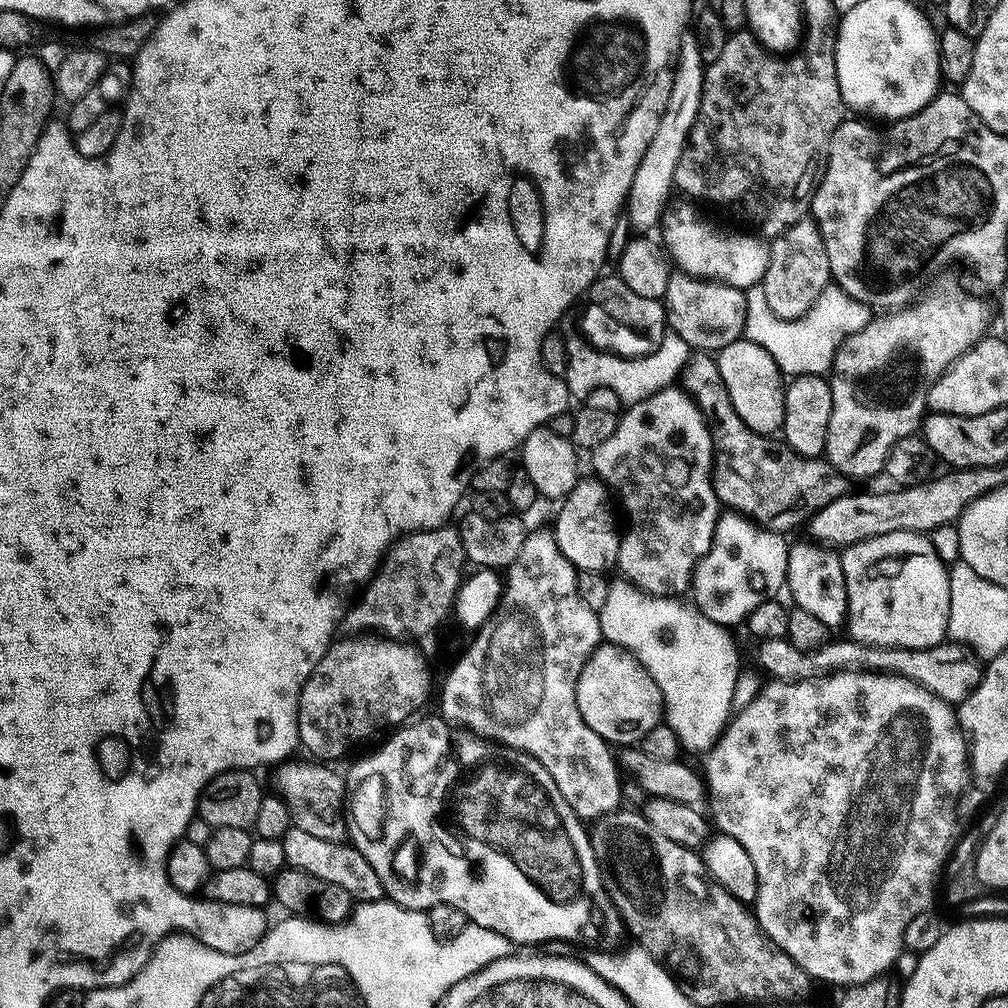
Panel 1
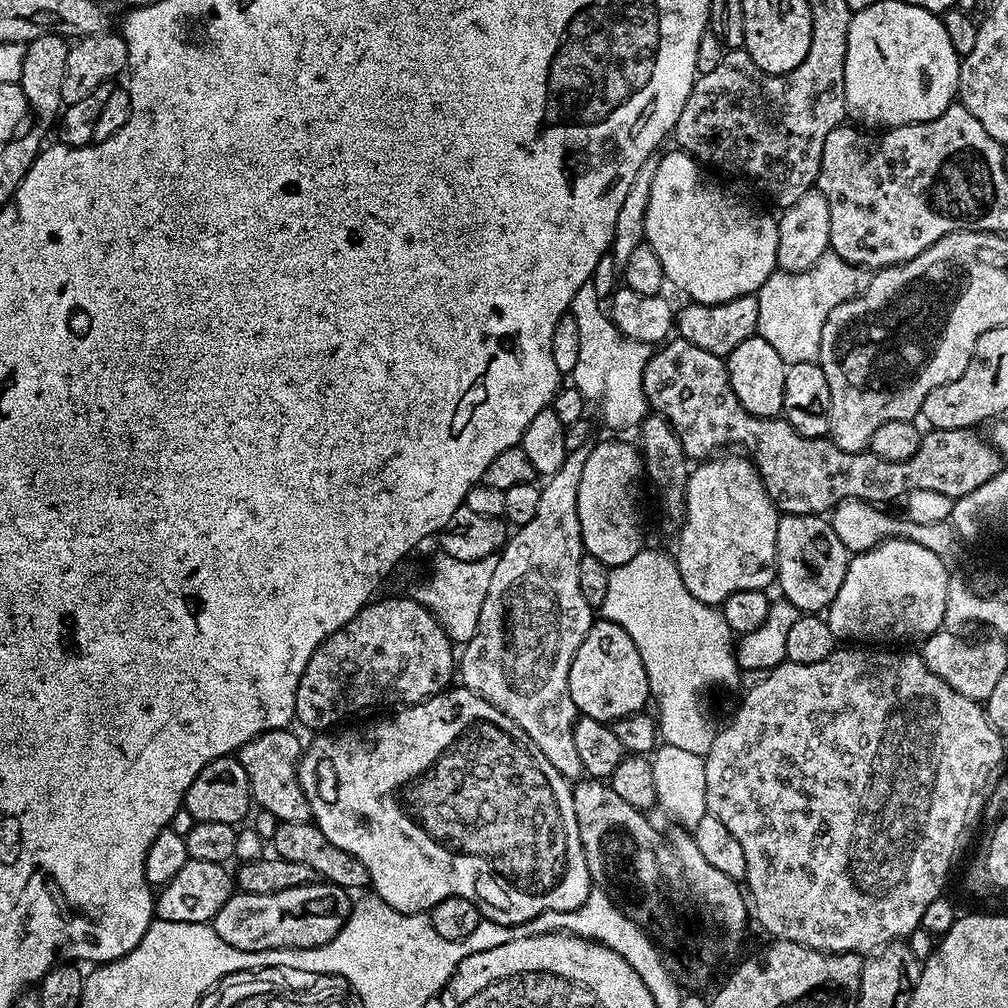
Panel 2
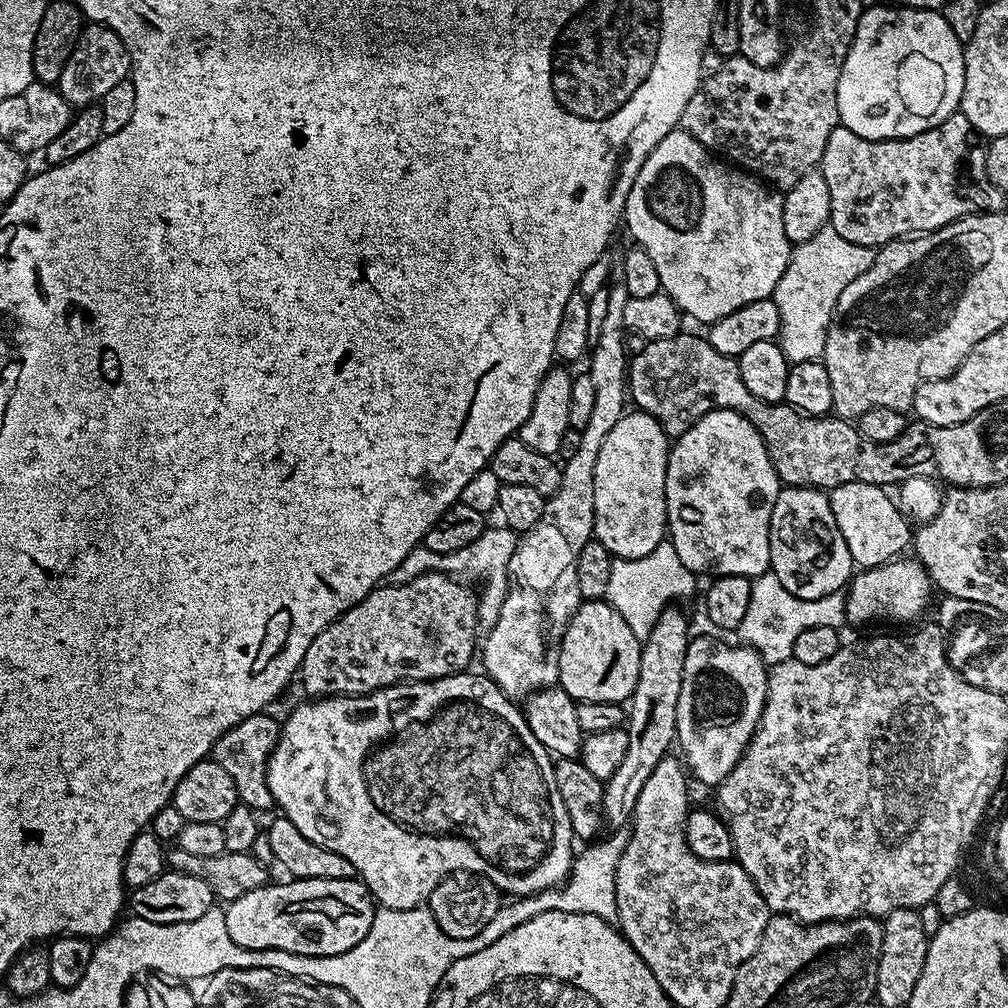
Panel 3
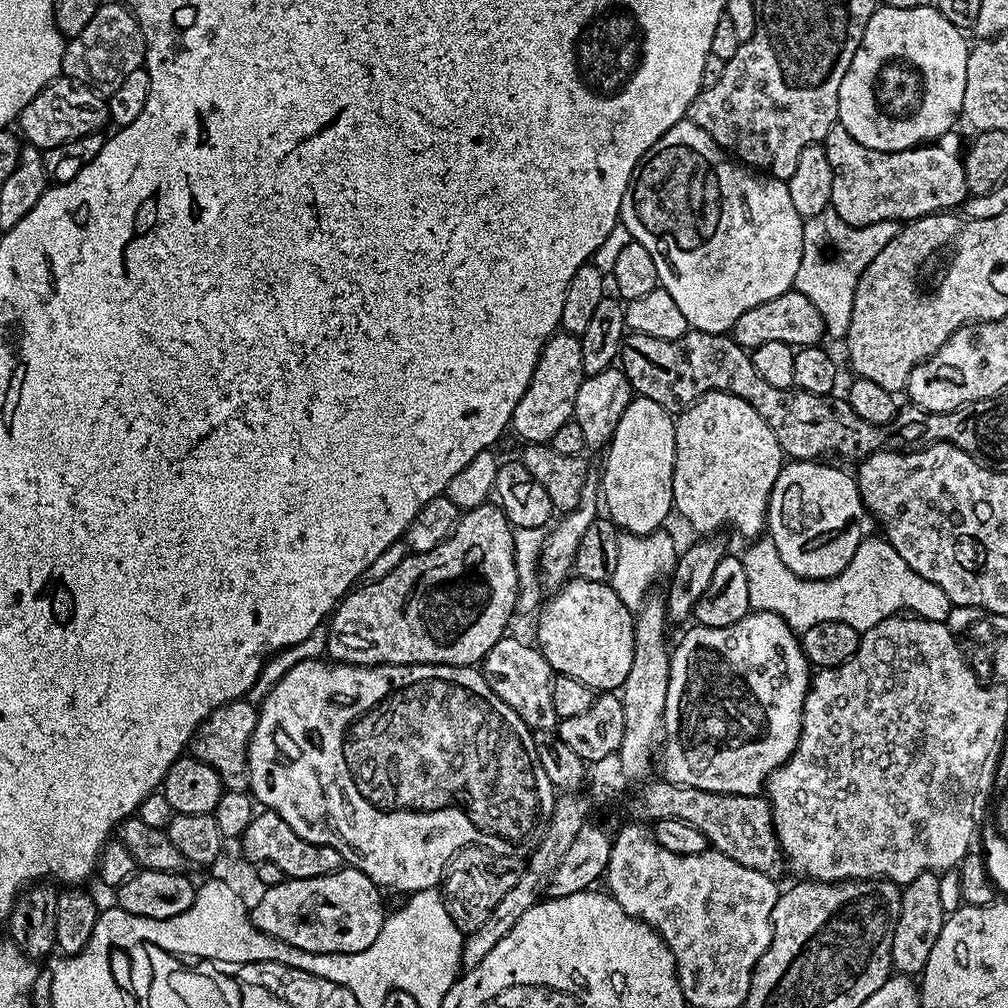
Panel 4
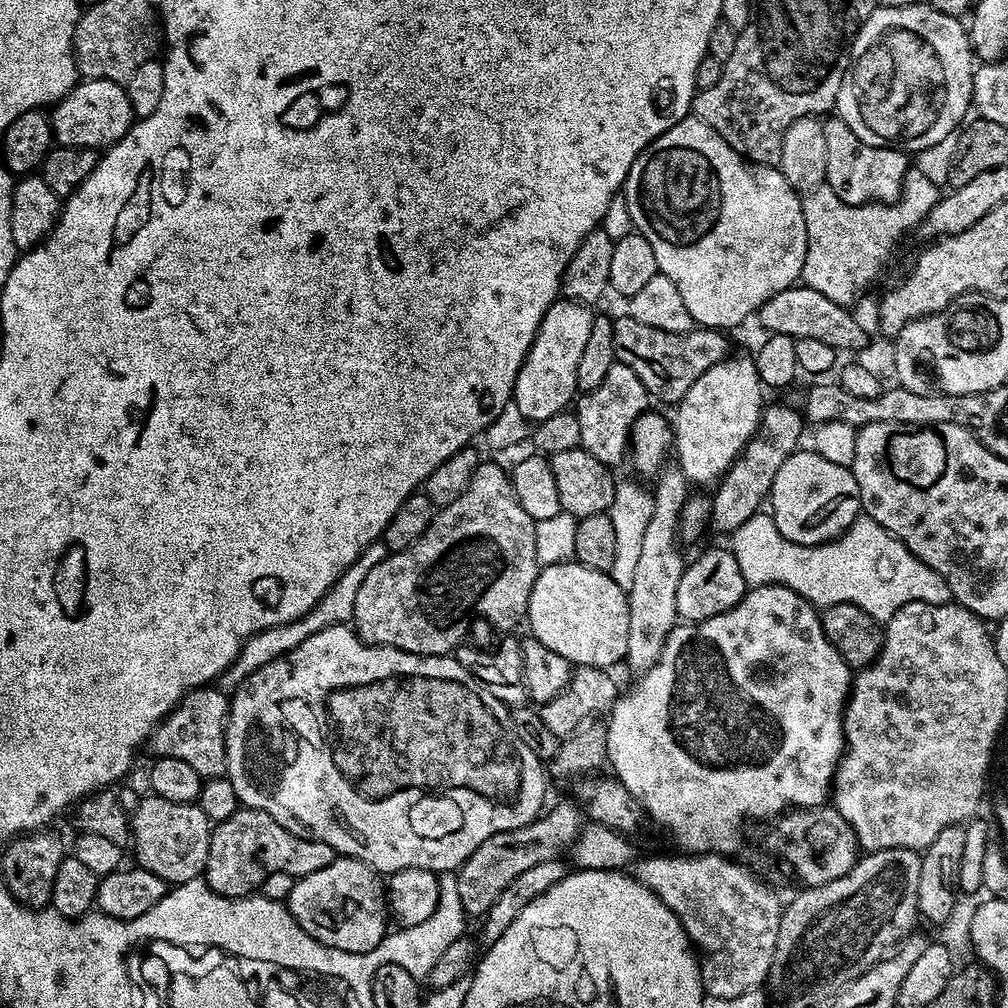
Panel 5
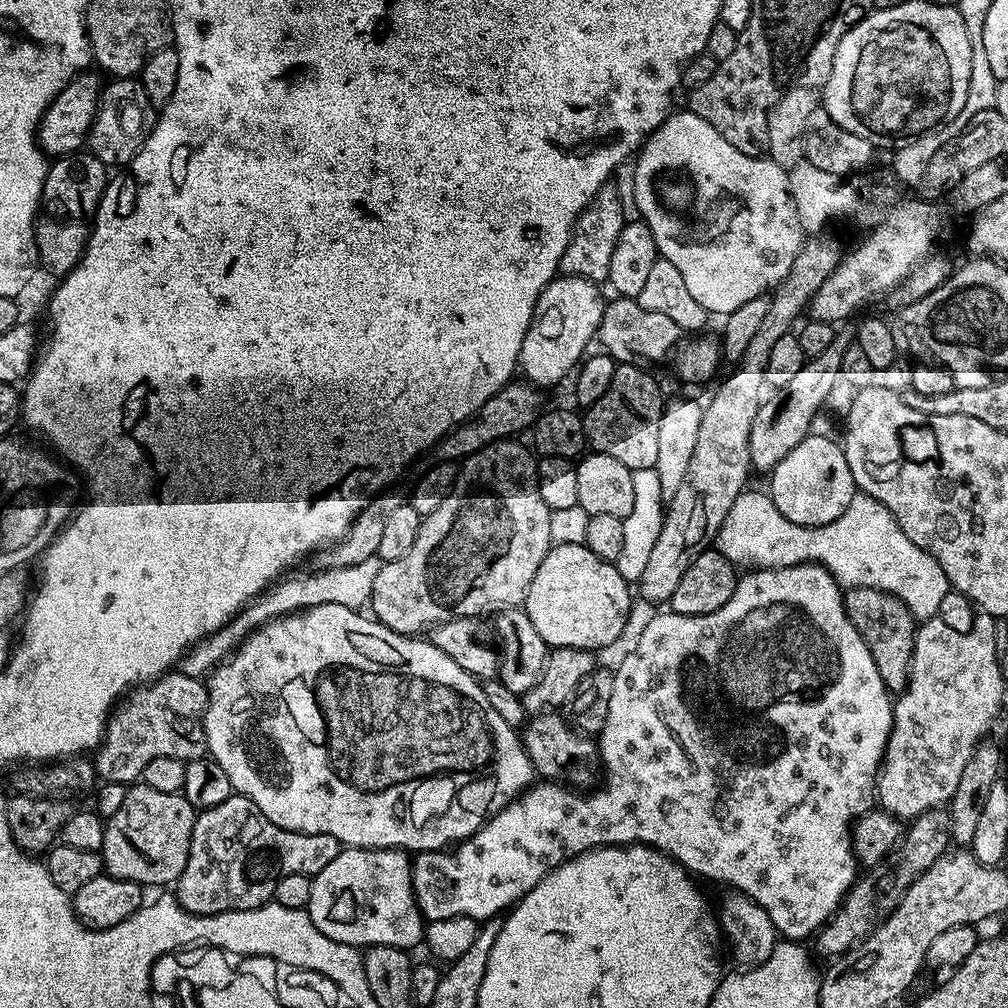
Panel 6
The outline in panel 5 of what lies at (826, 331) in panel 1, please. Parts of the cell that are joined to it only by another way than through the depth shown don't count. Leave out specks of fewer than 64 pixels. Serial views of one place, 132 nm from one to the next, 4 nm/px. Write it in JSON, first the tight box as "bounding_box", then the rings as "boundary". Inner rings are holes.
{"bounding_box":[800,166,942,306],"boundary":[[[916,166],[909,167],[904,189],[892,204],[847,204],[827,186],[807,193],[802,200],[808,239],[808,253],[800,271],[803,283],[818,294],[826,294],[830,302],[852,306],[879,274],[896,243],[911,228],[919,229],[941,195],[942,189]]]}

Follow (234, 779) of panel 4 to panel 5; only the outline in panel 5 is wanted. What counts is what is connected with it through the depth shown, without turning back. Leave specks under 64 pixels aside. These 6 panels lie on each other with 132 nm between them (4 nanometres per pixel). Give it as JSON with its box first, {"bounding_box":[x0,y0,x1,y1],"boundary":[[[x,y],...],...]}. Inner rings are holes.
{"bounding_box":[146,686,229,778],"boundary":[[[216,686],[195,688],[187,692],[176,709],[157,724],[146,741],[146,748],[153,752],[153,757],[169,756],[194,766],[201,778],[225,775],[228,763],[224,731],[228,729],[229,703],[229,693],[221,692]]]}

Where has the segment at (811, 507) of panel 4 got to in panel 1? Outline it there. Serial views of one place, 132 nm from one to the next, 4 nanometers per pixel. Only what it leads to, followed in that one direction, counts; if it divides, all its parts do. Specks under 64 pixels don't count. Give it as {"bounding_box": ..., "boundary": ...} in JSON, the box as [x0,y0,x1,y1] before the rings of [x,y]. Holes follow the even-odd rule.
{"bounding_box":[787,542,848,630],"boundary":[[[820,542],[810,544],[793,543],[788,550],[787,591],[792,591],[796,608],[814,614],[821,622],[826,622],[829,630],[845,623],[848,615],[848,595],[846,594],[846,578],[842,574],[840,552]]]}

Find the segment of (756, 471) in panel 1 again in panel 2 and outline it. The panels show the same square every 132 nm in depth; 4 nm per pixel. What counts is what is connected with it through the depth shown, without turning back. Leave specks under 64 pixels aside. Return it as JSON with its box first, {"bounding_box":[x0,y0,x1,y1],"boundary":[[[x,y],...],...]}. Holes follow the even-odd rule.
{"bounding_box":[644,338,1002,516],"boundary":[[[672,338],[653,351],[650,362],[644,371],[644,393],[648,407],[655,415],[663,416],[678,434],[682,450],[689,461],[703,462],[713,454],[719,453],[728,444],[741,444],[743,451],[754,461],[760,471],[760,481],[766,486],[770,498],[781,513],[790,516],[815,516],[828,514],[843,500],[863,500],[869,504],[884,506],[887,500],[904,498],[916,488],[934,490],[939,494],[959,498],[978,490],[982,482],[990,482],[1002,467],[1002,457],[987,439],[979,436],[979,431],[970,428],[942,430],[932,428],[920,438],[914,458],[906,462],[886,462],[870,450],[847,452],[831,439],[823,436],[803,436],[783,418],[769,418],[750,414],[738,402],[730,386],[728,365],[725,357],[715,356],[690,342]]]}

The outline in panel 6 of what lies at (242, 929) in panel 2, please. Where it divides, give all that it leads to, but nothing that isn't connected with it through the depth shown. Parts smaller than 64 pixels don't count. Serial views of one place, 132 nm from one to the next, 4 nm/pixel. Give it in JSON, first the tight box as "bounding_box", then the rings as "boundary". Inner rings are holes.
{"bounding_box":[306,847,426,950],"boundary":[[[345,847],[311,882],[306,911],[326,938],[353,946],[393,944],[405,950],[425,939],[426,921],[412,889],[409,853],[399,848]]]}

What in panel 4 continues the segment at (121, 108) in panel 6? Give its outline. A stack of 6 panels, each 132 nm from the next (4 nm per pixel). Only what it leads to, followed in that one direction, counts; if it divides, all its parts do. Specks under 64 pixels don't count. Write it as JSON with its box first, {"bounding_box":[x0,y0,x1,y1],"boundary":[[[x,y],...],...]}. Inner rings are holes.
{"bounding_box":[18,78,110,150],"boundary":[[[64,78],[53,80],[20,111],[18,125],[23,139],[27,143],[29,140],[33,149],[43,150],[101,131],[110,120],[108,101],[96,92],[99,91],[95,87],[81,86]]]}

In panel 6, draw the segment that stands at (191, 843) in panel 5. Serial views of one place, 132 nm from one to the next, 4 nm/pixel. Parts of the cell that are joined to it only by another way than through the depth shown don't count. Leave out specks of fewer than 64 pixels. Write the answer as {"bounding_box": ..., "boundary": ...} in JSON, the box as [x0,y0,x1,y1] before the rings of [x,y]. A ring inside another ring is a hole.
{"bounding_box":[103,782,197,886],"boundary":[[[143,782],[131,785],[118,812],[104,825],[103,871],[141,886],[175,885],[182,870],[186,870],[186,858],[190,858],[190,838],[197,815],[197,809],[180,792],[165,794]]]}

